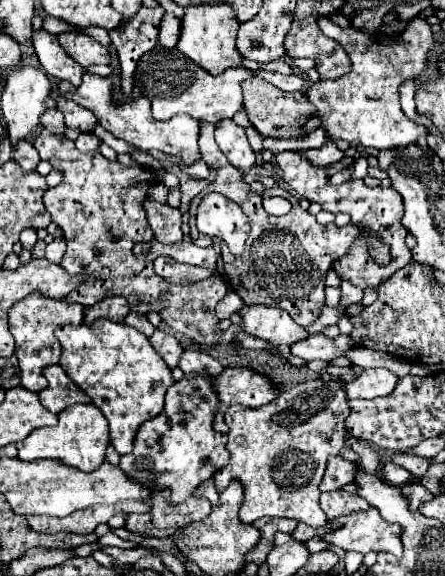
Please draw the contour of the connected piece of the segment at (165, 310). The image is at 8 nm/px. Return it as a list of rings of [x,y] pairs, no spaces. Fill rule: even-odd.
[[[46,129],[34,137],[34,147],[38,149],[40,157],[60,169],[64,177],[58,187],[48,189],[44,195],[44,205],[52,215],[52,223],[62,229],[68,243],[68,251],[60,265],[68,275],[86,277],[84,283],[66,297],[66,301],[78,301],[84,307],[92,307],[96,281],[96,285],[100,285],[98,289],[108,289],[110,295],[126,297],[132,311],[156,311],[170,329],[184,333],[200,345],[212,345],[218,339],[216,331],[220,323],[214,307],[226,295],[227,287],[214,283],[215,276],[210,277],[212,283],[204,279],[190,285],[174,285],[158,277],[152,269],[152,263],[158,255],[164,255],[180,263],[202,265],[214,270],[217,255],[212,247],[198,247],[192,241],[158,243],[152,239],[142,201],[146,199],[148,189],[156,183],[154,175],[142,165],[126,167],[118,161],[112,163],[100,151],[80,153],[70,139],[64,135],[54,135]],[[134,243],[152,243],[152,251],[136,255],[132,251]]]

